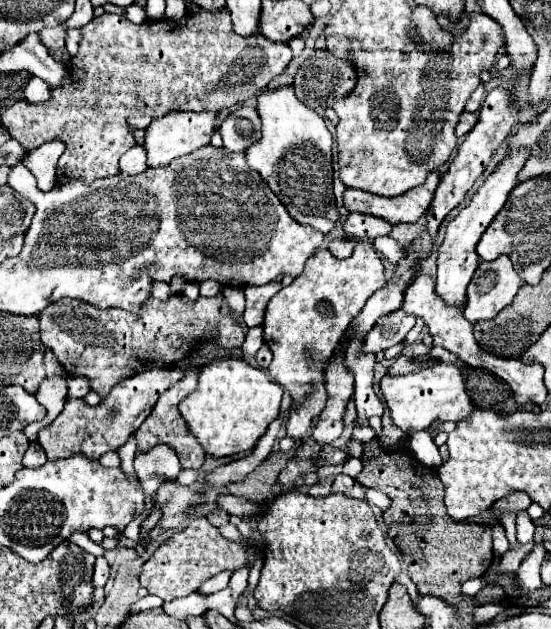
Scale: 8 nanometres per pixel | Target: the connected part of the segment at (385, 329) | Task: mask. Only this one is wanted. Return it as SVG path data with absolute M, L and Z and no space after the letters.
M403 309L391 311L385 317L377 321L377 325L365 335L365 351L379 353L383 349L389 349L391 345L397 345L405 339L407 331L415 325L415 319L405 313Z

